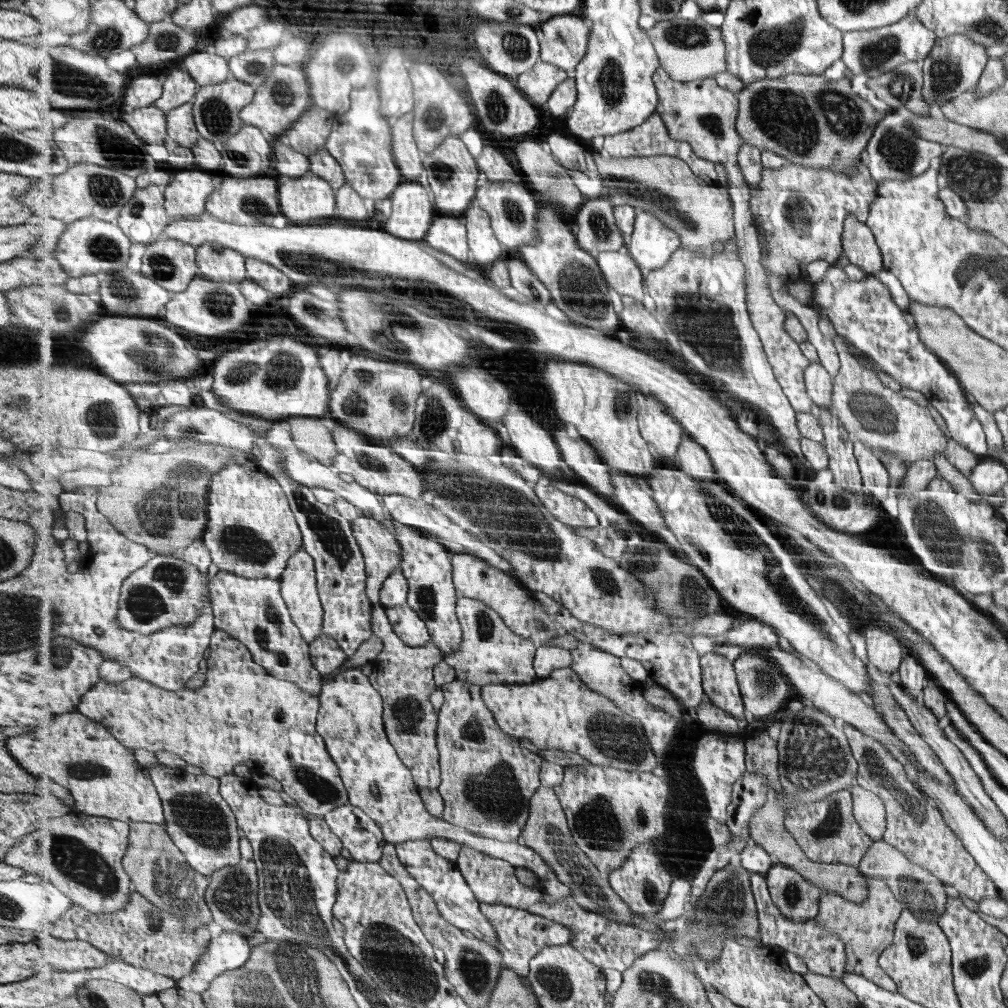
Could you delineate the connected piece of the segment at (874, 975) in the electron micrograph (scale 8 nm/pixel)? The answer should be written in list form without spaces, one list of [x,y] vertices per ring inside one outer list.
[[[865,876],[864,878],[868,893],[863,903],[855,903],[833,891],[827,892],[821,896],[820,912],[815,919],[825,929],[839,934],[843,940],[848,955],[848,973],[863,976],[881,986],[885,991],[896,992],[893,980],[880,966],[880,957],[892,942],[895,921],[903,909],[903,904],[895,900],[883,879]]]

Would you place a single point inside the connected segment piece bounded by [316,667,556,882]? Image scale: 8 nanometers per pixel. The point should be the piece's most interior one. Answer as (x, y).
(351, 720)

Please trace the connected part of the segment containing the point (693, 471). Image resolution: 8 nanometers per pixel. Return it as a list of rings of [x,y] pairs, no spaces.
[[[685,435],[678,450],[679,453],[675,458],[676,468],[681,468],[681,471],[685,470],[691,476],[697,476],[695,480],[717,482],[717,472],[705,447]]]

